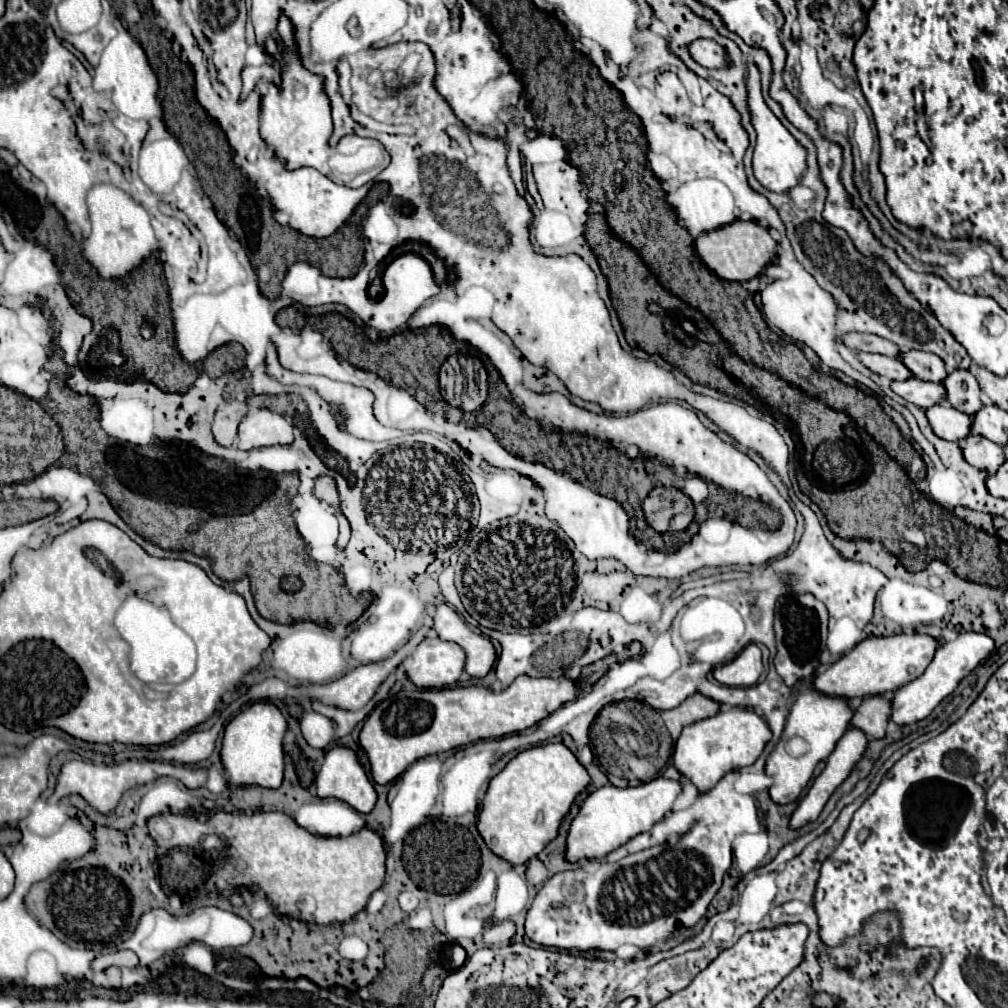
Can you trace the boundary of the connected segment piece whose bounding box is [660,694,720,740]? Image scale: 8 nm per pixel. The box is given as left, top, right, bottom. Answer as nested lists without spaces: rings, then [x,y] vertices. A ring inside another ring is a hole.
[[[694,694],[694,696],[686,698],[680,706],[676,706],[672,710],[664,710],[660,714],[662,714],[662,720],[664,720],[672,740],[676,740],[684,726],[714,716],[718,712],[718,706],[720,706],[718,702],[706,700],[706,696],[702,696],[702,694]]]

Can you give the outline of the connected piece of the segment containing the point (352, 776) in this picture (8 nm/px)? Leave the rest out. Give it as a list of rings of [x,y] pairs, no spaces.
[[[332,748],[320,772],[316,774],[316,794],[320,798],[338,798],[354,810],[368,814],[376,804],[376,792],[366,770],[358,764],[350,748]]]

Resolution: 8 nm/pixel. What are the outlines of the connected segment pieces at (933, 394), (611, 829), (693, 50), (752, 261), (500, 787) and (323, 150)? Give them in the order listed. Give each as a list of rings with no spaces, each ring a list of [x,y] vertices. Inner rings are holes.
[[[914,376],[908,380],[900,380],[900,382],[894,380],[890,382],[890,388],[894,394],[904,398],[906,402],[912,402],[920,408],[940,404],[946,398],[946,390],[942,390],[942,384],[922,382],[920,378],[914,378]]]
[[[654,778],[652,782],[634,786],[634,788],[616,788],[606,784],[594,792],[590,792],[570,822],[568,838],[566,838],[566,860],[580,862],[580,860],[596,860],[604,858],[612,850],[624,846],[630,838],[648,832],[656,822],[660,822],[670,810],[676,796],[682,792],[680,780],[674,778]]]
[[[698,38],[688,44],[690,56],[704,68],[722,68],[726,66],[726,52],[714,40]]]
[[[734,220],[732,224],[726,224],[722,228],[700,234],[694,240],[694,248],[696,248],[696,254],[702,258],[702,262],[718,278],[730,280],[730,282],[746,282],[750,278],[756,278],[762,274],[764,266],[770,262],[770,258],[774,254],[776,240],[772,240],[768,230],[758,226],[756,222]]]
[[[546,744],[520,752],[496,774],[478,810],[478,832],[486,846],[510,864],[524,864],[558,834],[562,818],[576,796],[588,786],[586,768],[564,744]]]
[[[280,18],[278,36],[284,42],[284,64],[282,64],[282,86],[268,86],[268,94],[264,96],[260,116],[260,135],[266,146],[274,148],[274,154],[284,162],[286,170],[296,170],[302,166],[316,168],[320,172],[328,172],[328,160],[334,150],[328,146],[328,138],[332,134],[332,118],[330,118],[330,102],[324,94],[324,82],[316,74],[308,72],[298,56],[294,44],[294,28],[288,18]]]

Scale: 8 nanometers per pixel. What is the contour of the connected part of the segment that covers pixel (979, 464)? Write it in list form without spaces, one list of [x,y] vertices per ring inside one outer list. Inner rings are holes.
[[[968,434],[964,440],[960,440],[960,450],[970,466],[990,474],[994,474],[994,470],[998,470],[998,466],[1006,460],[998,444],[986,438],[978,438],[978,434]]]

